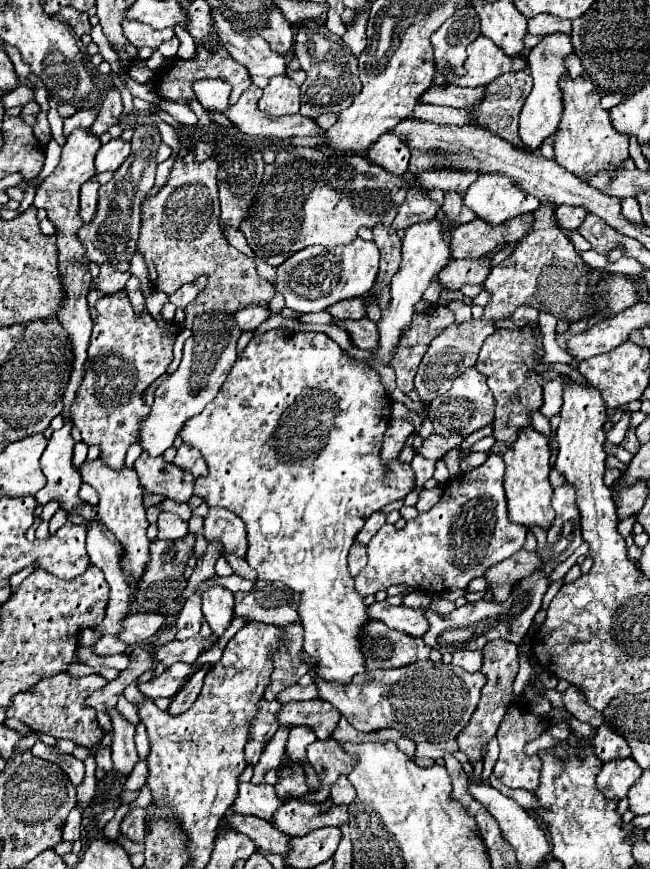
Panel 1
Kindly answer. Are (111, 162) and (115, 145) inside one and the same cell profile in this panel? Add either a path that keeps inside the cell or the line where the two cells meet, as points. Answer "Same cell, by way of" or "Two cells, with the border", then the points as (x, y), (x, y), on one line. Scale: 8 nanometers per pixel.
Same cell, by way of (107, 153)

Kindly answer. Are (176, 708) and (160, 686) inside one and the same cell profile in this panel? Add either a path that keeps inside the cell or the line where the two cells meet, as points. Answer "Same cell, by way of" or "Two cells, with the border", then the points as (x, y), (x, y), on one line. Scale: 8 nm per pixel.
Two cells, with the border (168, 702), (172, 700), (172, 698), (175, 695), (177, 695), (177, 693), (181, 689)

